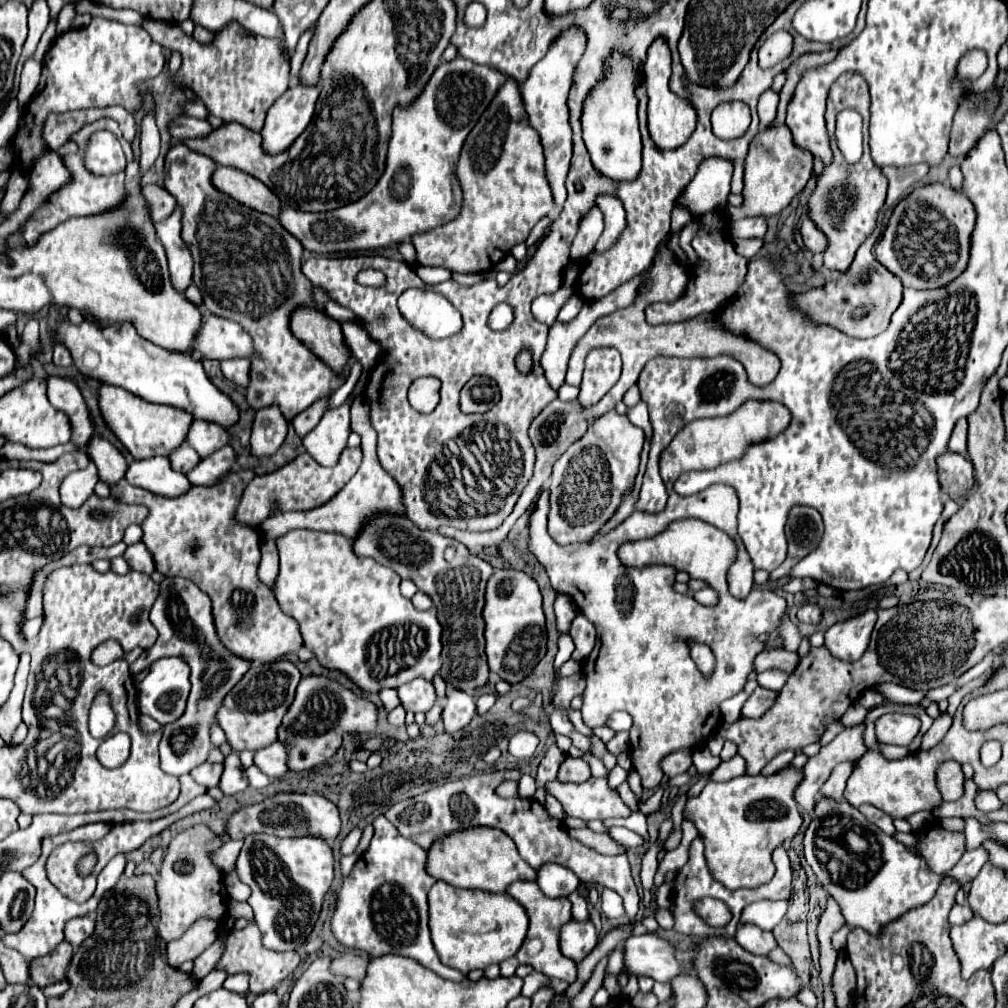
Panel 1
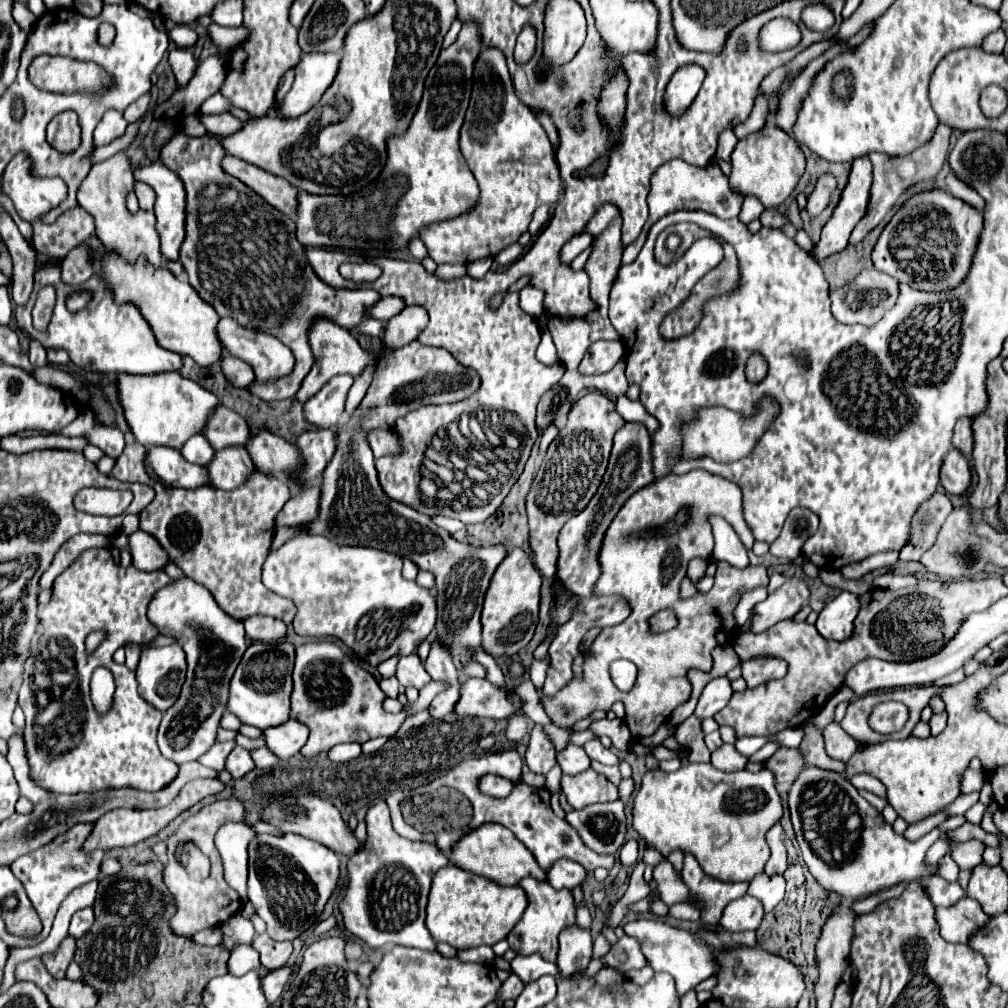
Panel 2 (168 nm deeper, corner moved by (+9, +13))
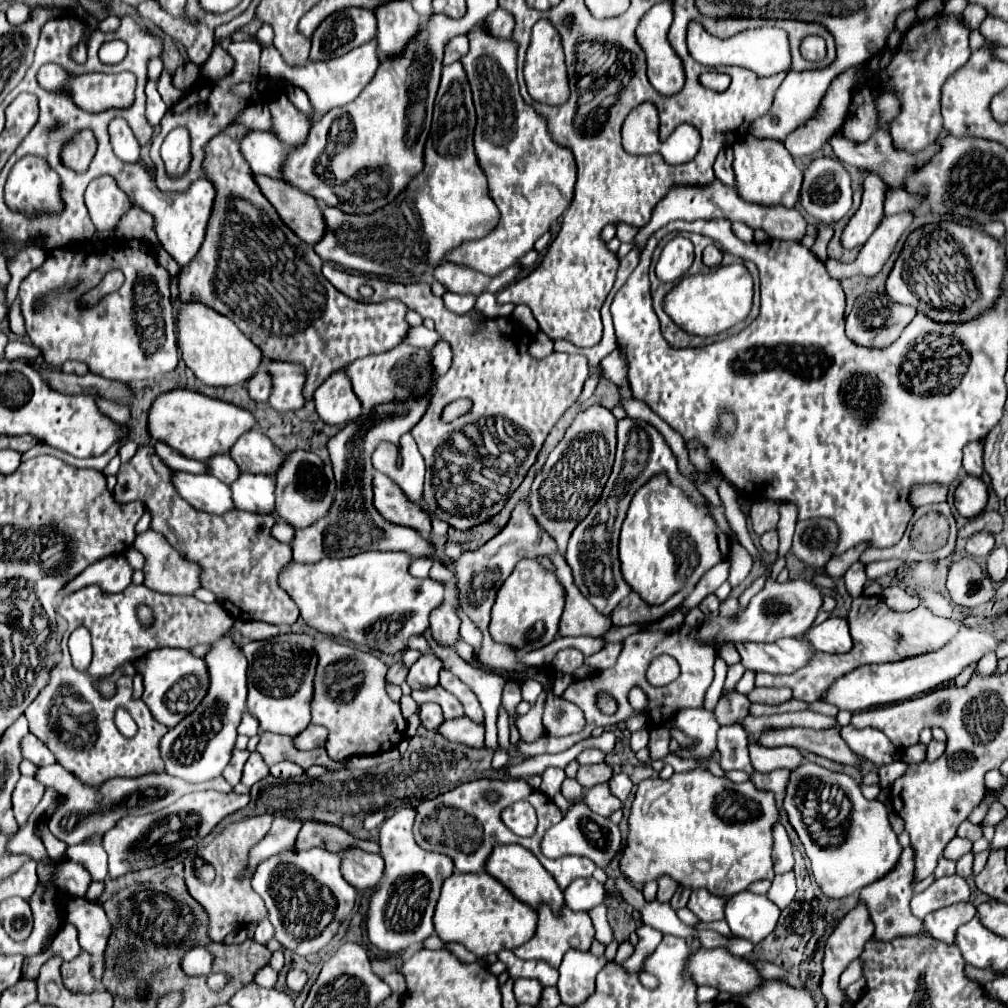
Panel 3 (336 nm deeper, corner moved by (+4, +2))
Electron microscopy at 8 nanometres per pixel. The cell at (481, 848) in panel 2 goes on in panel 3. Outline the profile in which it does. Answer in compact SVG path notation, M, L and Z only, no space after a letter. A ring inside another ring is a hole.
M522 845L494 847L494 851L490 853L490 859L486 859L486 873L498 879L508 891L512 891L526 905L538 907L538 903L548 903L554 911L558 911L564 905L562 889L558 887L558 883L554 883L554 877Z

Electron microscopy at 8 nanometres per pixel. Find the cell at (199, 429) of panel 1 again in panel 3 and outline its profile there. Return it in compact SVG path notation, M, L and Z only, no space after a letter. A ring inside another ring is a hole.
M256 429L246 431L238 443L230 449L230 457L238 463L242 473L262 473L276 475L278 467L284 461L284 455L270 443L266 435Z

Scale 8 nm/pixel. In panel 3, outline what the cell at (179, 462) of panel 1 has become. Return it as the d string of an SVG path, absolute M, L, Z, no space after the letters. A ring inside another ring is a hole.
M216 455L216 457L210 457L206 459L206 473L220 479L222 483L230 485L238 479L240 475L240 469L236 467L236 463L230 459L230 455Z

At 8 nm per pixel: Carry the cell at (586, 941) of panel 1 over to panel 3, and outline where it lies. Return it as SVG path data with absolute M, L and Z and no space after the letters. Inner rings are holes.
M566 951L562 965L560 965L560 979L558 991L562 1003L578 1005L594 993L594 979L598 971L604 969L608 961L604 957L594 957L588 951Z

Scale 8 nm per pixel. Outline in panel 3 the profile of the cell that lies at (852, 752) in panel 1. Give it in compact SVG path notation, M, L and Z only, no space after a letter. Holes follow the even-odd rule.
M776 769L770 773L752 773L752 783L758 789L766 789L766 791L774 791L776 795L776 805L782 807L784 795L786 795L786 783L788 783L790 771L788 769Z

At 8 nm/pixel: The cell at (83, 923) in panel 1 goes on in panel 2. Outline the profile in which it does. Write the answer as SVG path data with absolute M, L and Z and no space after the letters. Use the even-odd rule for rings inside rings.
M81 908L73 914L71 918L71 926L69 926L69 934L73 938L81 938L83 934L89 932L89 928L93 926L93 908Z

